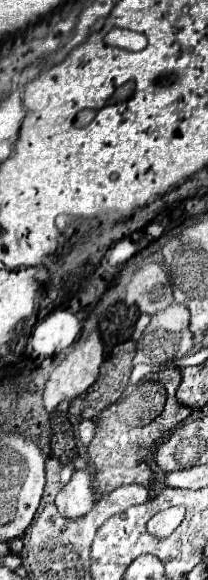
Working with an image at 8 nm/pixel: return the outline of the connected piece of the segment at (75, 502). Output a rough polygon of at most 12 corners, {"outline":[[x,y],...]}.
{"outline":[[91,464],[75,470],[57,494],[63,518],[83,518],[93,508]]}

